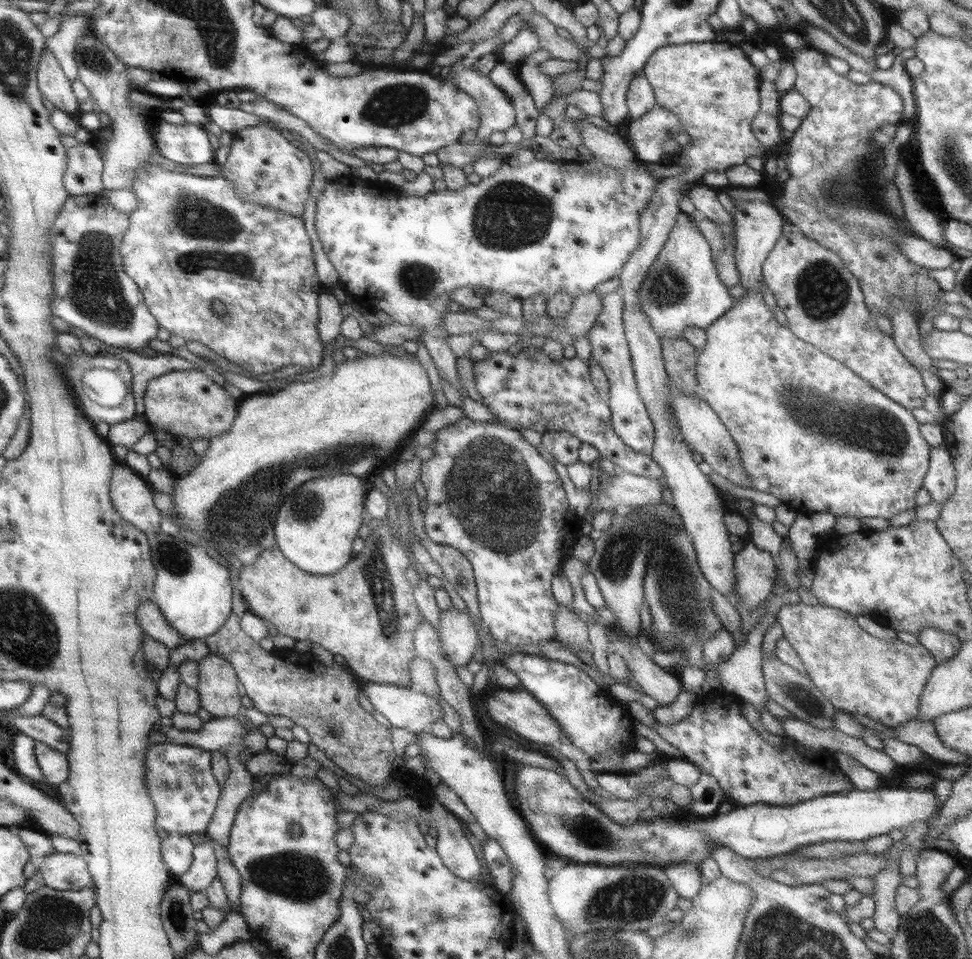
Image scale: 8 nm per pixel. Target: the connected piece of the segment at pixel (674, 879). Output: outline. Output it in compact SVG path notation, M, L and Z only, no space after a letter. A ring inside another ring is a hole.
M690 861L670 863L664 869L672 888L678 892L678 895L688 898L688 900L693 900L694 896L698 896L703 888L702 874L698 863Z

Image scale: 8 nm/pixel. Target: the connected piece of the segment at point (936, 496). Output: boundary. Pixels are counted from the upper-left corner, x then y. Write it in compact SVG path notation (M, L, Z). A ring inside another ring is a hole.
M946 444L931 448L928 473L923 484L932 500L942 505L956 490L954 458L950 453Z

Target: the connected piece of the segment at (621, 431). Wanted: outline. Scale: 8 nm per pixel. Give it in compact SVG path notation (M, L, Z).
M618 289L602 295L602 298L603 307L601 313L593 322L592 328L587 335L592 346L591 352L609 380L608 402L612 415L612 429L631 450L651 456L656 432L650 415L648 415L648 410L637 392L637 382L635 381L629 342L625 335L623 323L624 297Z

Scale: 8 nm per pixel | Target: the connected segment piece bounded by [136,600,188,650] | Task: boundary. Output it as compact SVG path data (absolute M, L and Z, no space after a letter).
M154 601L143 602L137 608L136 616L145 634L162 642L168 649L179 648L188 642L174 627L171 627L160 607Z

